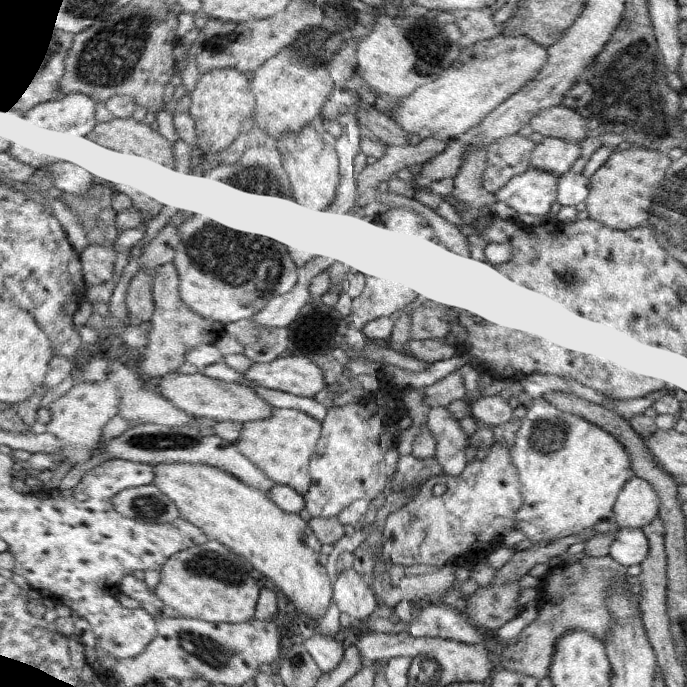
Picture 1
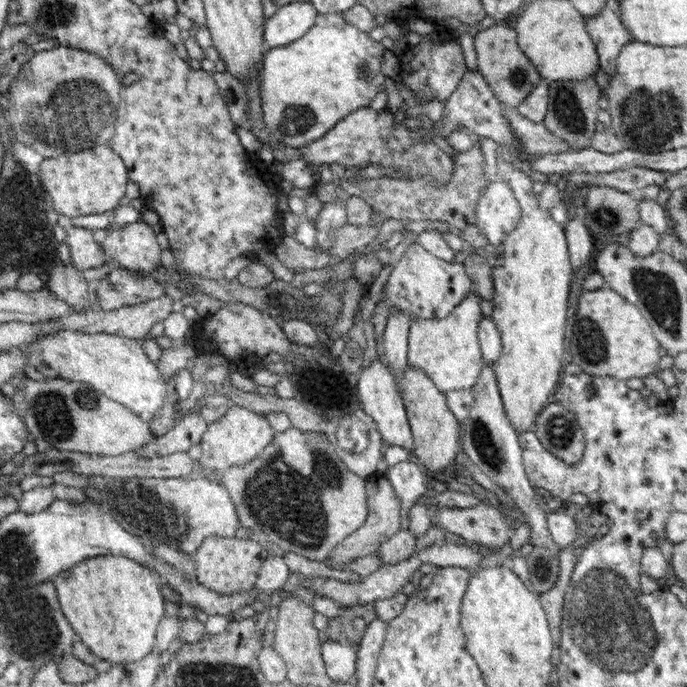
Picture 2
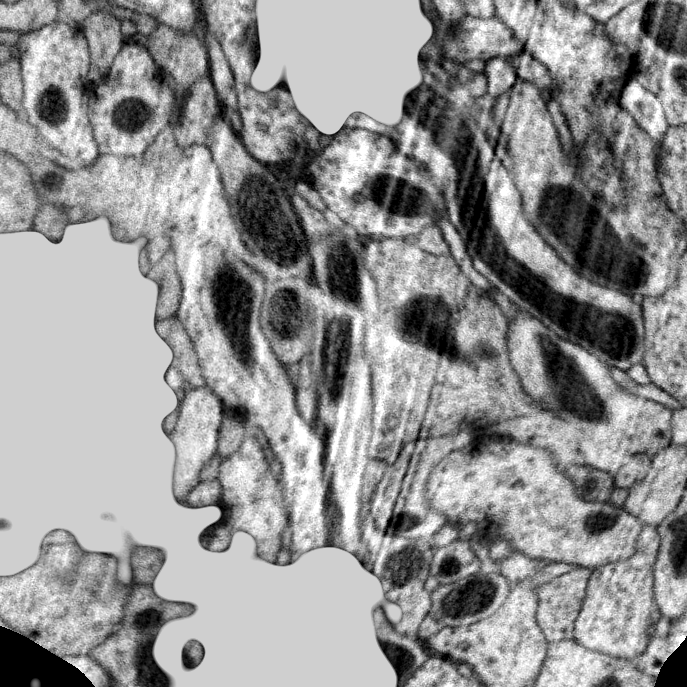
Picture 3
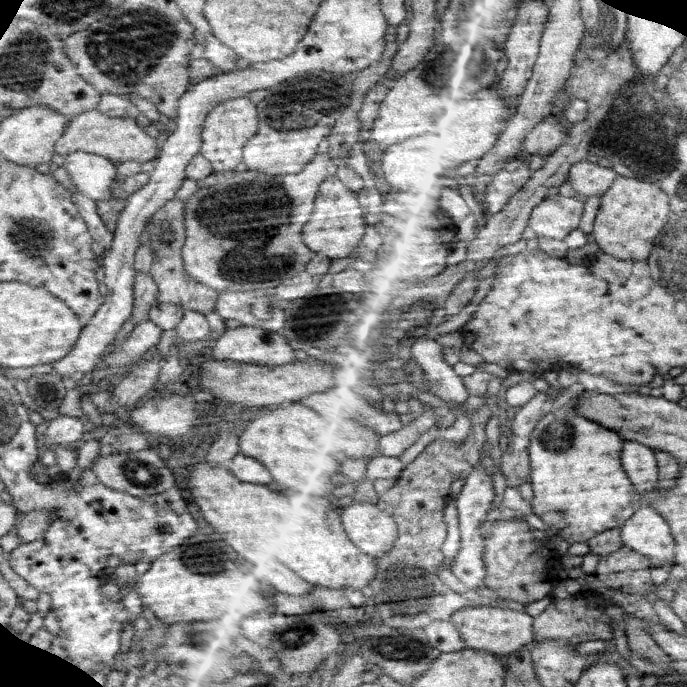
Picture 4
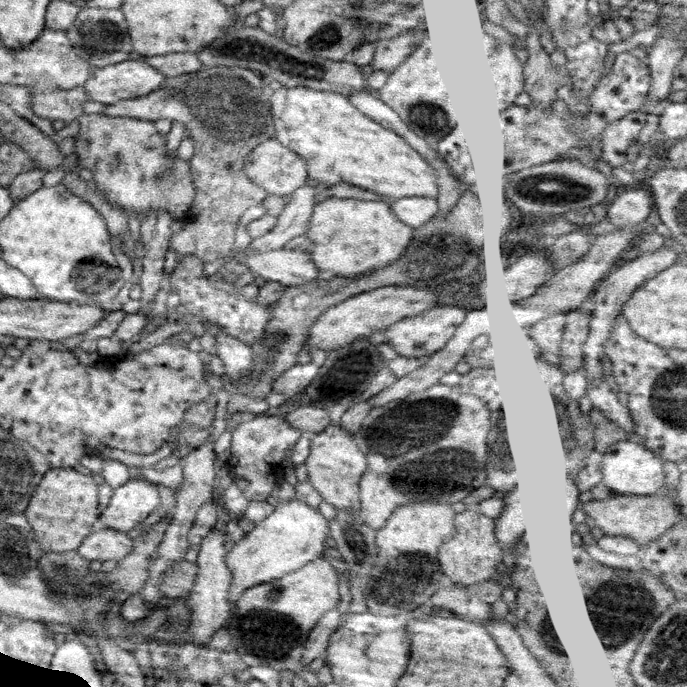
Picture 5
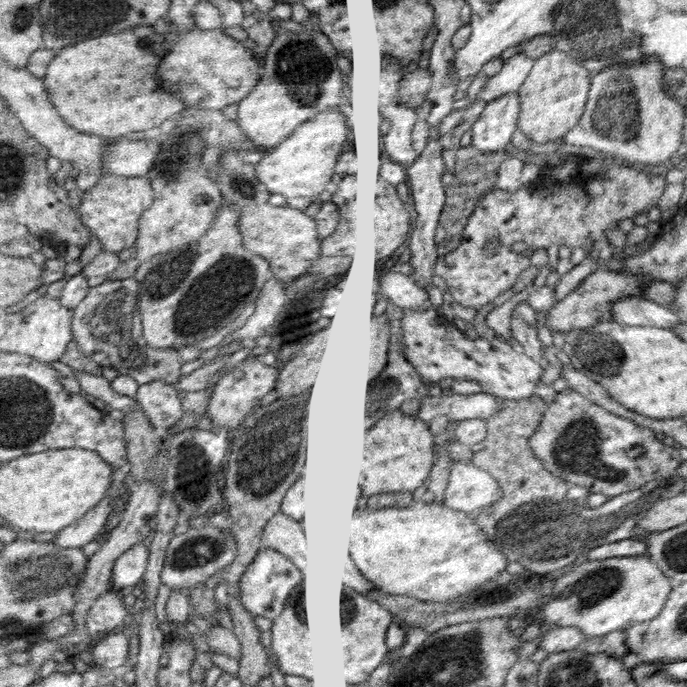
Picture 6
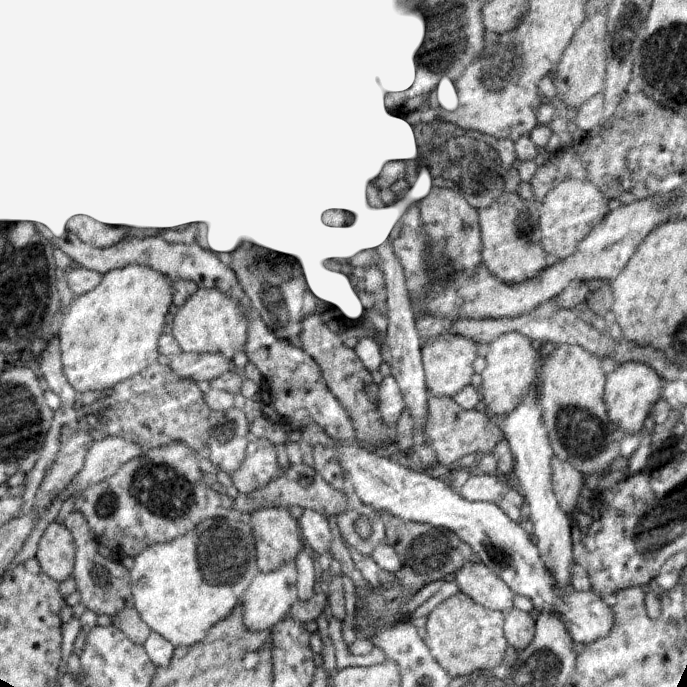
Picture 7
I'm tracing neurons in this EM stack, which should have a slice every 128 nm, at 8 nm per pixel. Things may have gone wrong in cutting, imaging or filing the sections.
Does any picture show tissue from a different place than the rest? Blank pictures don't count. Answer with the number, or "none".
3

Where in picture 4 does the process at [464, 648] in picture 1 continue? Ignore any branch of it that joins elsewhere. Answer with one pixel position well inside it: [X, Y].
[500, 632]

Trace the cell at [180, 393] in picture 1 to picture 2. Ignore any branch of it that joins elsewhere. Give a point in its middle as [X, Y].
[435, 429]

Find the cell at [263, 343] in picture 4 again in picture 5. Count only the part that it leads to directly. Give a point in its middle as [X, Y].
[424, 332]

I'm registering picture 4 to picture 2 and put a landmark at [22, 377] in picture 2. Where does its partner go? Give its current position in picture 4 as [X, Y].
[503, 52]

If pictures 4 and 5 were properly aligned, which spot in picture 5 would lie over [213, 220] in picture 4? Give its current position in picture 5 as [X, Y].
[464, 458]

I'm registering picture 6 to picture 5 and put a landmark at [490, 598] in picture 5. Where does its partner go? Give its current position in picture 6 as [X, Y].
[85, 170]

